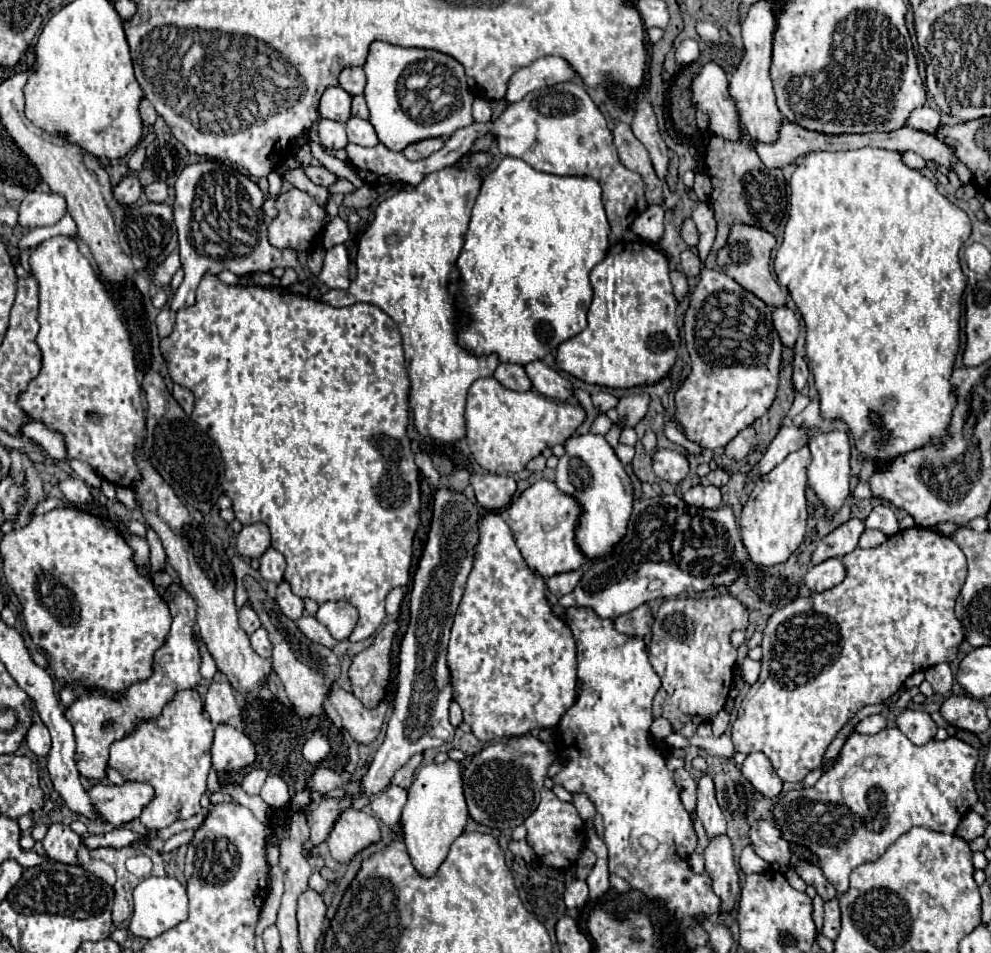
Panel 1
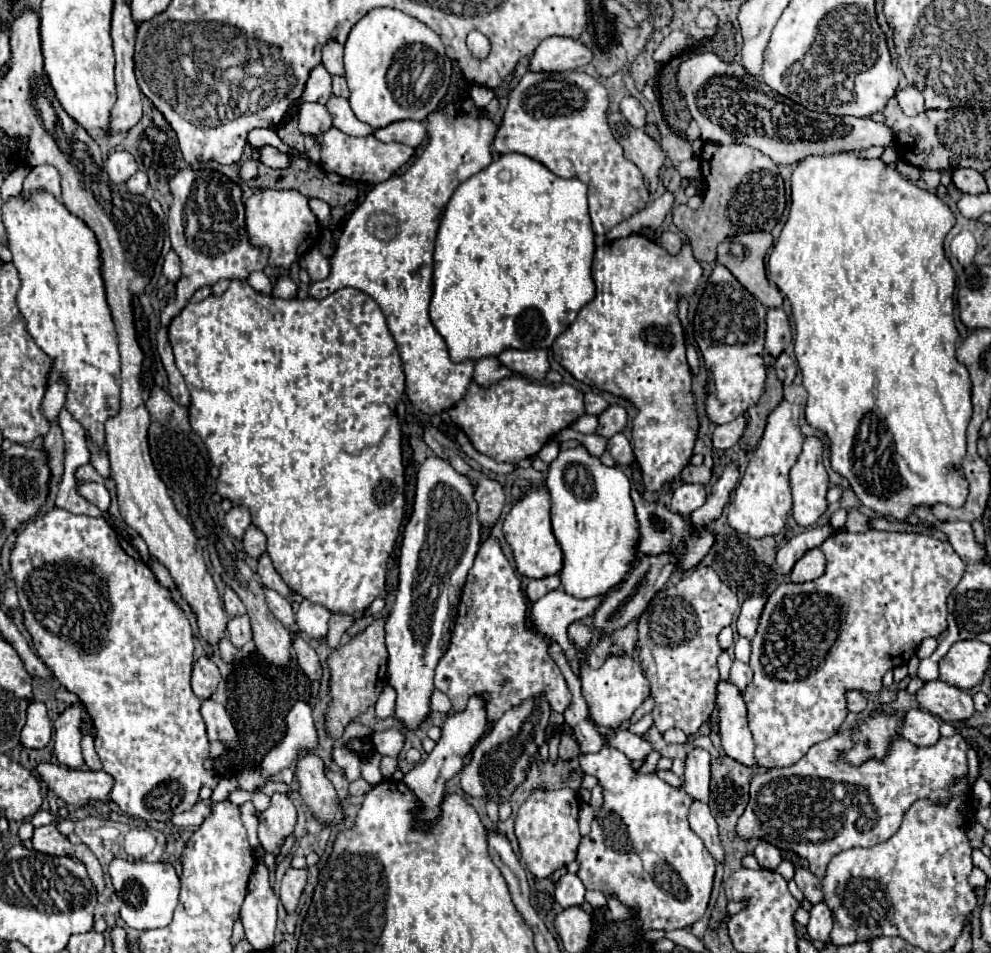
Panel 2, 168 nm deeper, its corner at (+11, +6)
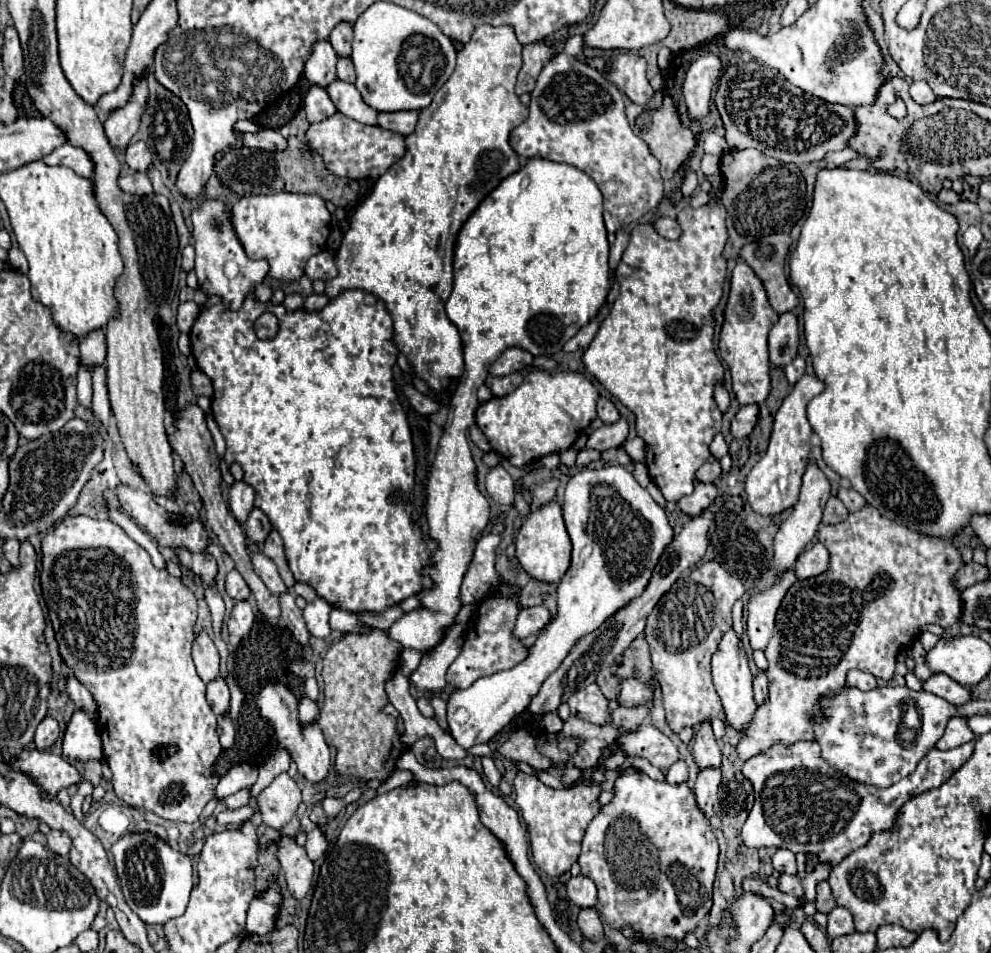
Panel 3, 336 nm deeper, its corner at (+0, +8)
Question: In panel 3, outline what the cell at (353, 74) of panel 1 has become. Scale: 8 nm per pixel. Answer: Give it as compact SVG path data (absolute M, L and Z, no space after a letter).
M347 21L335 25L335 29L329 35L329 41L339 57L349 57L351 55L351 41L353 41L353 25Z

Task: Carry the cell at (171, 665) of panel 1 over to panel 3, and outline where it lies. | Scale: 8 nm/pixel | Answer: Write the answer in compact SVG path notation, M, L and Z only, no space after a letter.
M75 711L71 721L67 723L63 735L63 755L75 761L103 759L97 725L83 711Z

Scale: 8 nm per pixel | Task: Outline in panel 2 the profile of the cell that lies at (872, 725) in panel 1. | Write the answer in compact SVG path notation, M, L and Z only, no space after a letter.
M850 691L846 695L846 701L848 701L848 711L850 713L862 713L866 709L866 697L858 691Z

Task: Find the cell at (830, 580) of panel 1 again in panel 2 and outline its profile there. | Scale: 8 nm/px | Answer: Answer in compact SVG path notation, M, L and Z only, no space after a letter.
M810 549L802 559L796 561L792 573L790 573L790 581L792 583L806 583L806 581L814 581L818 579L826 569L826 557L820 549Z

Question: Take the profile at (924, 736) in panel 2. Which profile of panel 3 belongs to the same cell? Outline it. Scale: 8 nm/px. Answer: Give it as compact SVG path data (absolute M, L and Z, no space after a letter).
M953 717L953 719L947 723L945 735L939 739L937 749L947 751L947 749L953 749L953 747L959 747L961 743L973 741L973 739L975 739L975 735L971 733L971 729L969 729L969 725L967 725L967 719L963 719L963 717Z

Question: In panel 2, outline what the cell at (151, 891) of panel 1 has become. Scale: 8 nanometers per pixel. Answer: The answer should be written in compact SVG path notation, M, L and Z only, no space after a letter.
M114 859L110 863L110 875L116 889L116 895L120 897L120 917L124 923L132 929L146 931L146 929L158 929L166 927L172 921L172 911L178 903L178 891L180 881L176 875L176 869L168 863L132 863L124 859Z

